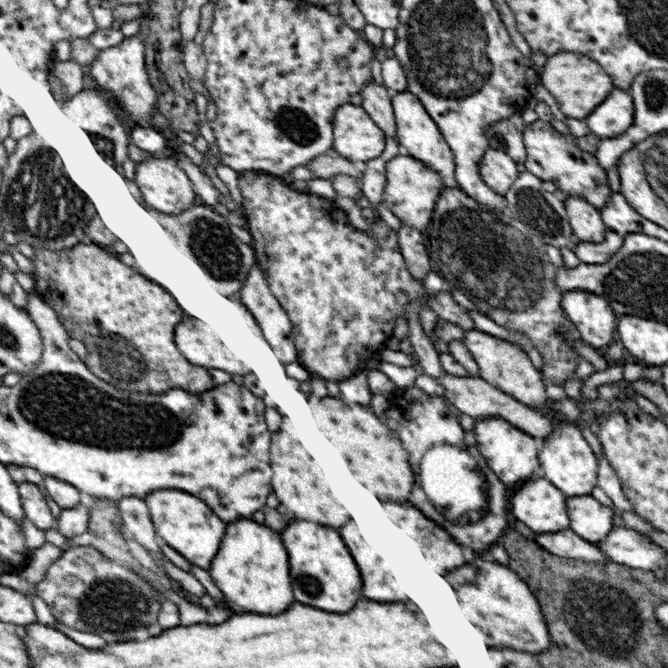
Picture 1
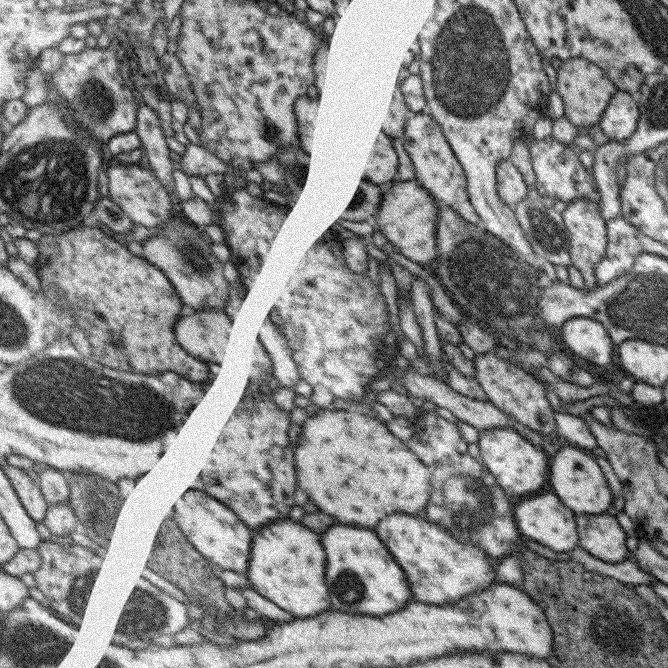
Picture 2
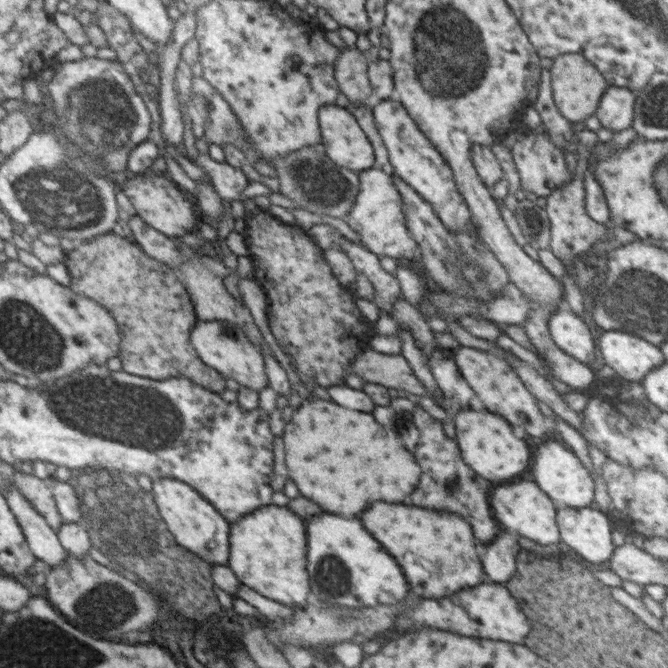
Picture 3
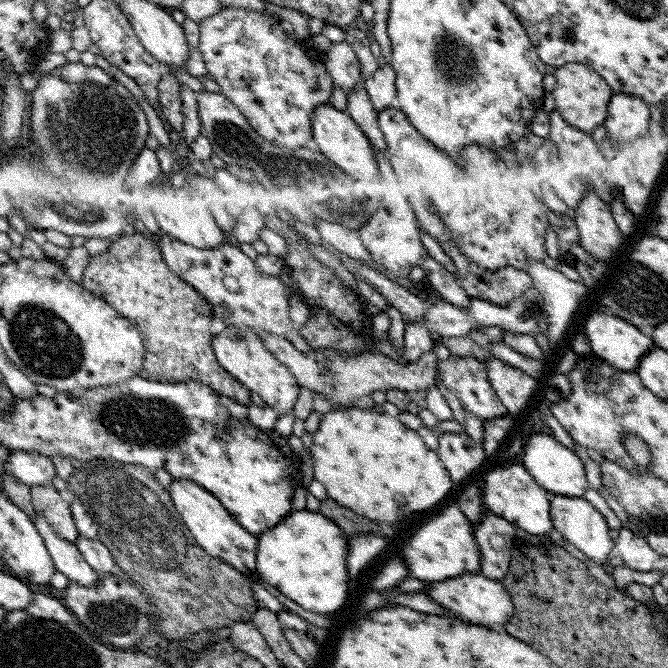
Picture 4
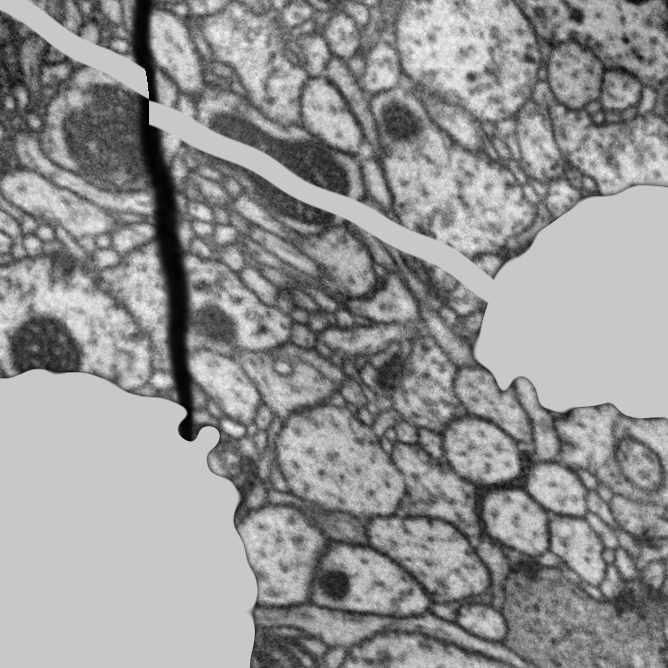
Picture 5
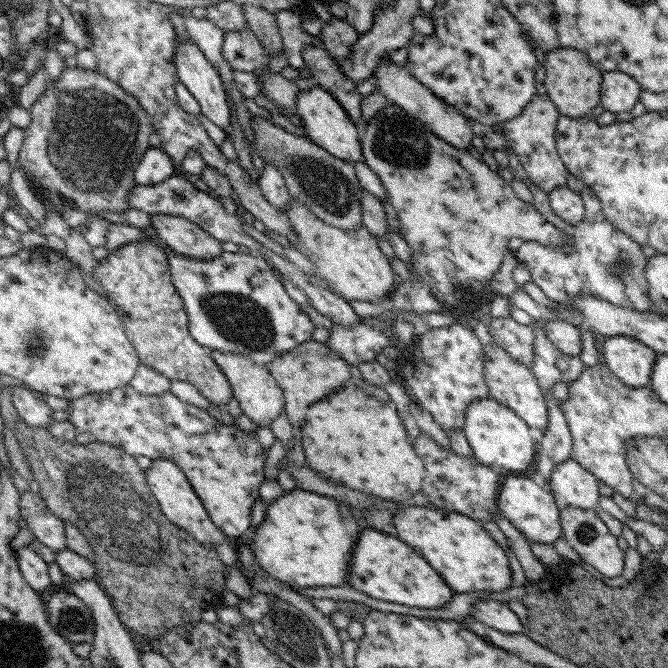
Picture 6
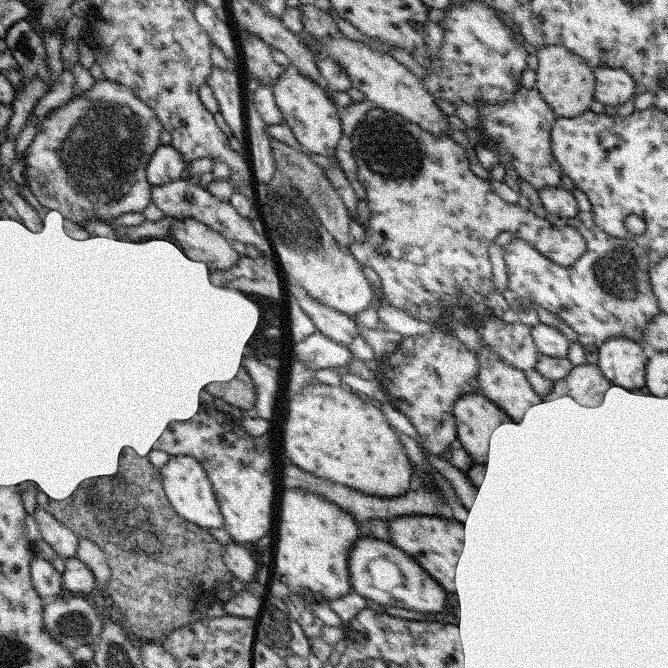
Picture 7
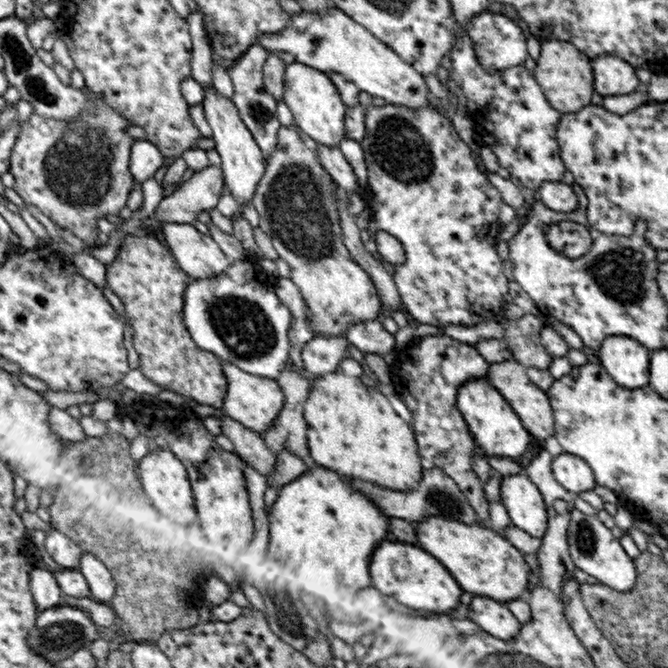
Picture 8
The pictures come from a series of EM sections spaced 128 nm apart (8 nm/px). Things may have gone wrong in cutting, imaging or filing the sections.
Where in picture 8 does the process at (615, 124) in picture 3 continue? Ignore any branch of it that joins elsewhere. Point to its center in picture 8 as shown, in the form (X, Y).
(613, 76)

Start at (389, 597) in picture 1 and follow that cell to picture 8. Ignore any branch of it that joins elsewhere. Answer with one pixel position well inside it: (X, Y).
(485, 562)

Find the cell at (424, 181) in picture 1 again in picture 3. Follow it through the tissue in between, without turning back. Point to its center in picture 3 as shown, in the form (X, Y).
(378, 217)

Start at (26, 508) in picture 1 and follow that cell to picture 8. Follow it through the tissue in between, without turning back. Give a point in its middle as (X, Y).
(68, 556)

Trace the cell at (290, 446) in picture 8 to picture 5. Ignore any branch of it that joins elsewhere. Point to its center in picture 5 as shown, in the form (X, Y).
(314, 379)

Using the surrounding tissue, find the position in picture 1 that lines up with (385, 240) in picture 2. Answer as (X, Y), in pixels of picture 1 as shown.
(380, 217)

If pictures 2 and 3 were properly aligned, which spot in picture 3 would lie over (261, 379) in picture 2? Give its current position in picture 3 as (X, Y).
(249, 374)

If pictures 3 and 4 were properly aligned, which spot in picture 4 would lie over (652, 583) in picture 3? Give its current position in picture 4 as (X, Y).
(648, 574)

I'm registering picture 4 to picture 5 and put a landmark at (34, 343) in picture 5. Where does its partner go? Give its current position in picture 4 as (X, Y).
(38, 335)

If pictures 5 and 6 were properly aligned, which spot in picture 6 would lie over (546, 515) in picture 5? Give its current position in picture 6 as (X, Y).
(558, 507)

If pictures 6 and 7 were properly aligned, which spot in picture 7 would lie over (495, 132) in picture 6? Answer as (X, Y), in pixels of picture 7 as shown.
(485, 132)

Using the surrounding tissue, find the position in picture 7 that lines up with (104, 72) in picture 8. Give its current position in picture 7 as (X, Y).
(124, 75)

